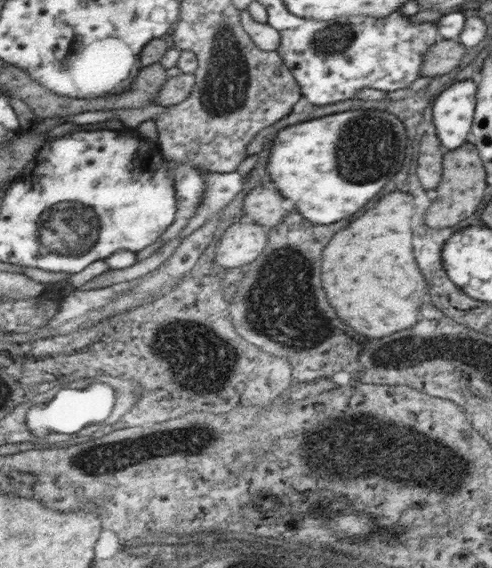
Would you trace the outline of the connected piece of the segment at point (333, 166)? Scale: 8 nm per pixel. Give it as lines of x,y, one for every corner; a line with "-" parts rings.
356,109
281,128
271,138
265,165
269,186
292,200
294,210
312,224
342,220
360,210
398,172
406,144
403,125
402,116
386,110

